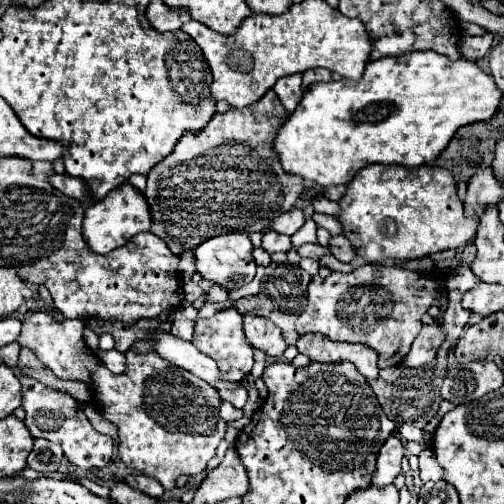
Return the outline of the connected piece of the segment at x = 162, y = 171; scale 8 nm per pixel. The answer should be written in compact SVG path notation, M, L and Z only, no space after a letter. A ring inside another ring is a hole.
M268 91L260 101L246 109L230 109L226 113L216 113L208 127L200 135L184 135L176 145L174 153L164 157L150 173L148 187L144 191L146 203L150 207L150 233L164 239L174 255L196 249L206 239L212 239L222 233L256 233L266 229L278 215L294 207L302 193L302 177L290 175L282 169L280 159L276 157L274 137L280 125L288 119L280 99L274 91Z

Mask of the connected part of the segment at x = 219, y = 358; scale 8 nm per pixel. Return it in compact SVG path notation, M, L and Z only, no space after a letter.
M230 307L230 309L224 309L220 313L216 313L214 317L210 319L196 319L194 321L194 335L192 335L192 343L194 347L212 357L218 365L218 371L220 371L220 377L224 381L232 381L232 383L240 383L252 369L252 355L254 355L254 349L250 347L250 343L244 339L244 331L242 331L242 315Z

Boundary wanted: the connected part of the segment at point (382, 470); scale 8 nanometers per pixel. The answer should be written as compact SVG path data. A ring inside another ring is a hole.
M390 435L380 449L378 469L372 475L372 485L386 487L400 475L400 461L404 457L404 445L396 435Z

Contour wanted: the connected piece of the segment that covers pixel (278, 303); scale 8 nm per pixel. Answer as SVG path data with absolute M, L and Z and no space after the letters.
M270 261L270 265L264 269L264 277L262 277L262 285L260 285L260 293L254 297L242 297L234 303L234 307L246 315L246 313L254 313L260 317L270 319L272 323L276 323L282 329L282 335L286 339L288 345L296 345L298 341L298 333L294 329L294 321L300 315L300 311L304 311L306 307L306 287L308 287L308 279L310 275L300 269L298 265L292 265L288 261L284 263L274 263Z

